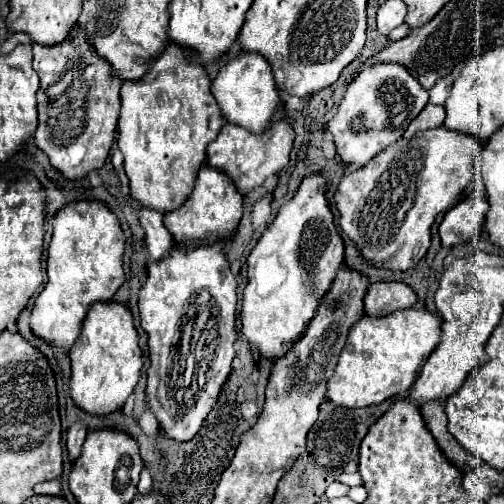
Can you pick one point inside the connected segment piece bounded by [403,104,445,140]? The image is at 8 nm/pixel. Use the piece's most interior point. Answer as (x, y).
(432, 116)

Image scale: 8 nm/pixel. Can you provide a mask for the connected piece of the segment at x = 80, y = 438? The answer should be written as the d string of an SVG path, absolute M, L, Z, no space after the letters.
M77 422L75 426L69 428L69 432L67 432L67 452L69 452L71 462L75 462L81 456L81 446L85 442L85 436L87 436L87 432L85 432L85 426L81 422Z

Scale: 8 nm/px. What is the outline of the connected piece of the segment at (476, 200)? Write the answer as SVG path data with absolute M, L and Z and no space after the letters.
M471 192L465 200L453 206L439 224L439 236L443 246L453 246L457 242L467 242L483 226L485 212L489 204L481 192Z

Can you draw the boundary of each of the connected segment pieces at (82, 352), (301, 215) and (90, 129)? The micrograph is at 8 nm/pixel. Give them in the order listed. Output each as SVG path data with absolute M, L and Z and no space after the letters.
M107 302L95 304L85 322L79 340L71 348L71 380L69 394L83 412L93 416L109 416L115 410L121 410L137 380L141 376L141 348L139 336L133 326L133 316L127 306Z
M315 174L305 178L293 200L281 206L277 218L247 258L249 282L243 290L241 332L261 358L277 360L293 348L305 334L341 266L343 240L333 224L333 214L325 198L325 182Z
M77 26L63 44L51 48L33 46L33 64L41 78L35 144L49 156L51 166L63 178L83 180L91 170L103 168L109 156L121 108L121 80L111 72L111 66L95 54Z

